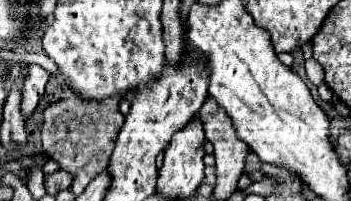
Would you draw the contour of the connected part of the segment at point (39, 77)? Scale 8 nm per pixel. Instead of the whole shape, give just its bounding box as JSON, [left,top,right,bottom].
[22,65,50,117]

